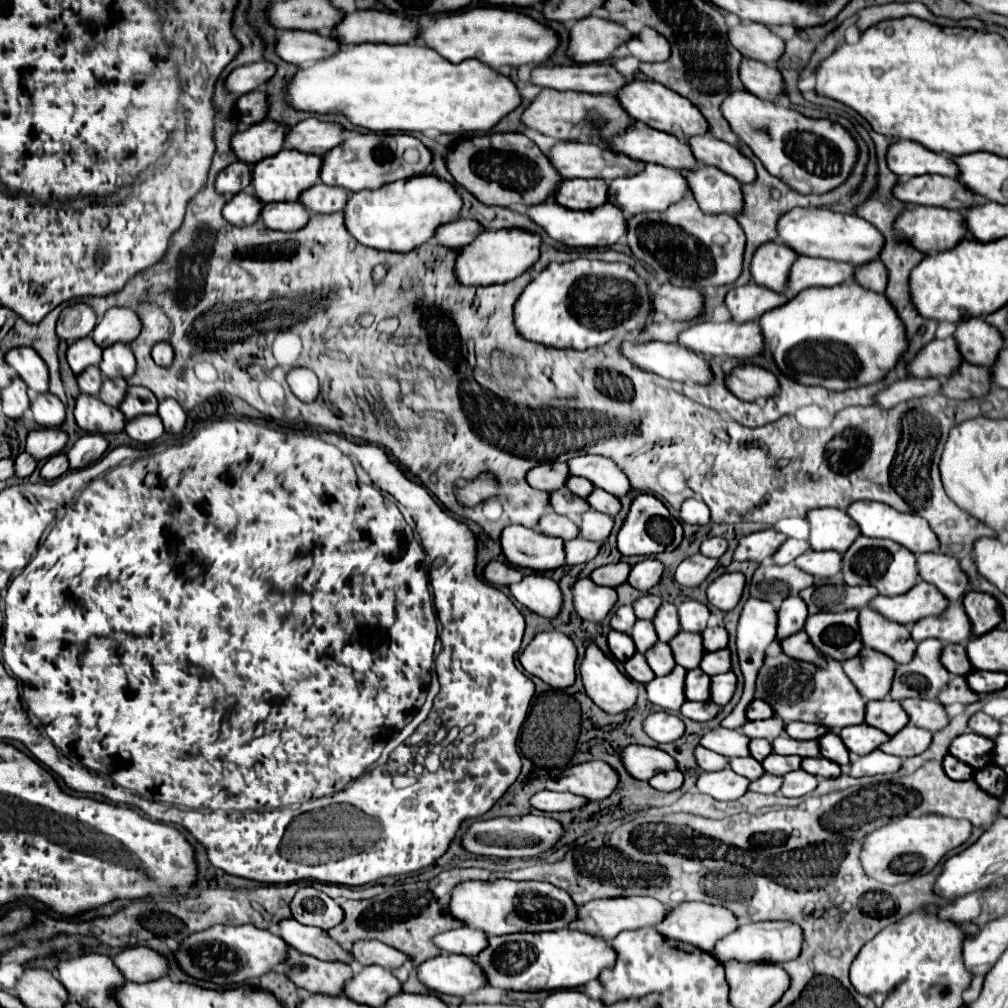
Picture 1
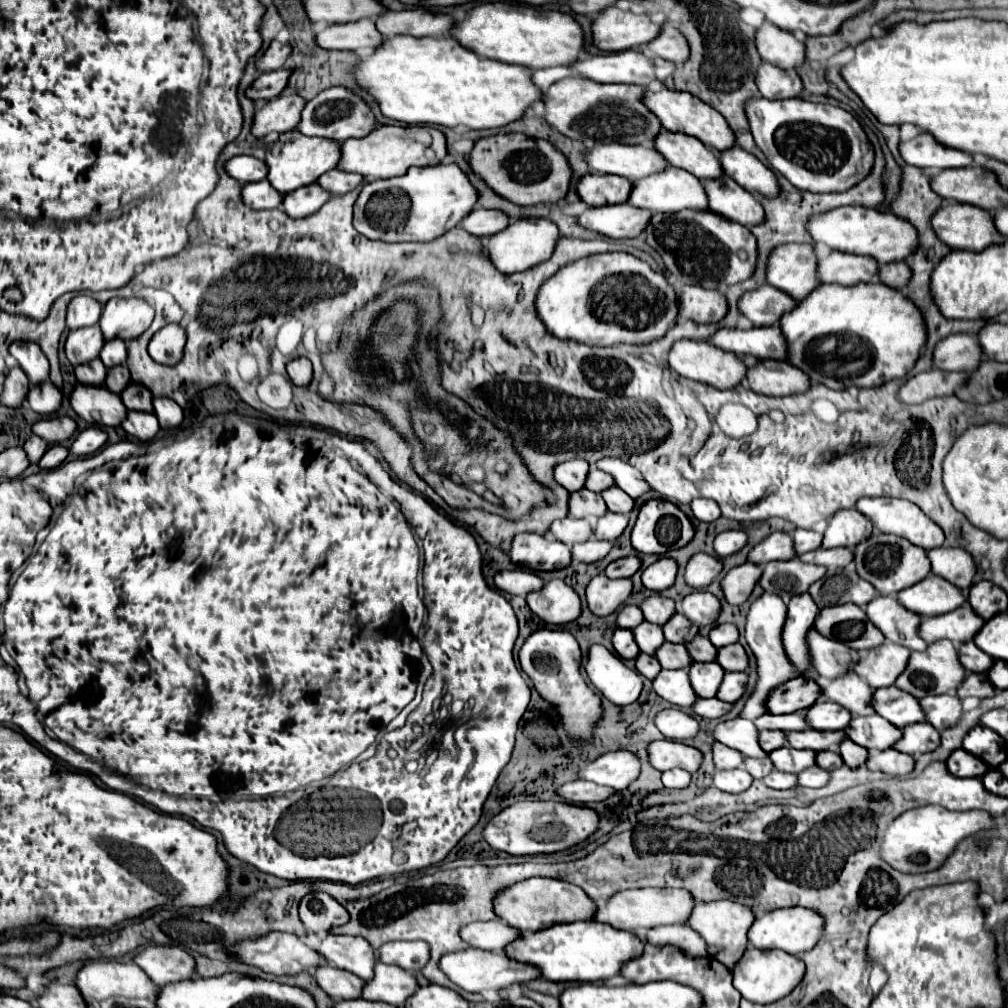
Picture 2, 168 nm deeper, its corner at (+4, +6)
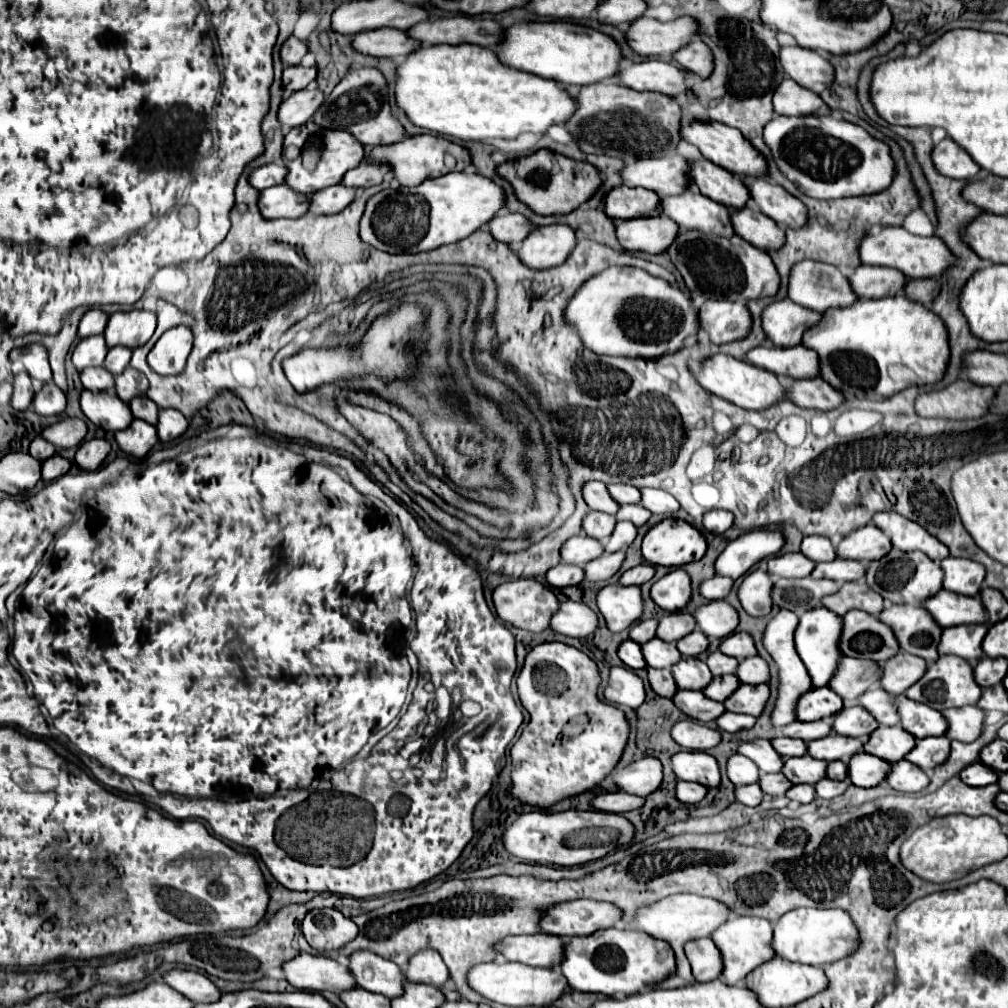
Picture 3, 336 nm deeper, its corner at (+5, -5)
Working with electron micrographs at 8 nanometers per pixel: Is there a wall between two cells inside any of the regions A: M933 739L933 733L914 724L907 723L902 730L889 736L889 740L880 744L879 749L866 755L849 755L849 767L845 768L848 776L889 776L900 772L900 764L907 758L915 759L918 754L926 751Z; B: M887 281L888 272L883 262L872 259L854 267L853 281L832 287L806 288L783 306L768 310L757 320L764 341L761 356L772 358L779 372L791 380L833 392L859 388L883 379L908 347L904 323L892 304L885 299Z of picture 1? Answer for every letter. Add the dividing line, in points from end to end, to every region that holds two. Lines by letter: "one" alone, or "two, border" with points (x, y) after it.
A: two, border (878, 749), (896, 755), (904, 761)
B: two, border (853, 281), (867, 289), (883, 293)

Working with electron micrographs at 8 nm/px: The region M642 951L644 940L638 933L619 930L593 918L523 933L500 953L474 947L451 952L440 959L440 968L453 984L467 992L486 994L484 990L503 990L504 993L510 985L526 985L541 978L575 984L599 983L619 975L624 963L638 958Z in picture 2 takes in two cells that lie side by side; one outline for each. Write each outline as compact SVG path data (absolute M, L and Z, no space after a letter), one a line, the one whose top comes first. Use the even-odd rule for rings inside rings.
M595 918L523 933L505 947L505 954L513 961L526 962L540 969L541 977L545 981L575 984L599 983L619 975L624 963L638 958L642 951L644 940L639 938L638 933L616 929Z
M469 947L465 950L459 950L445 954L440 959L440 968L453 984L458 985L461 989L471 993L486 994L484 990L503 990L506 992L508 987L513 984L526 985L534 979L541 979L540 969L535 965L529 965L526 962L513 961L509 958L505 951L500 953L489 950L481 950L481 948Z

